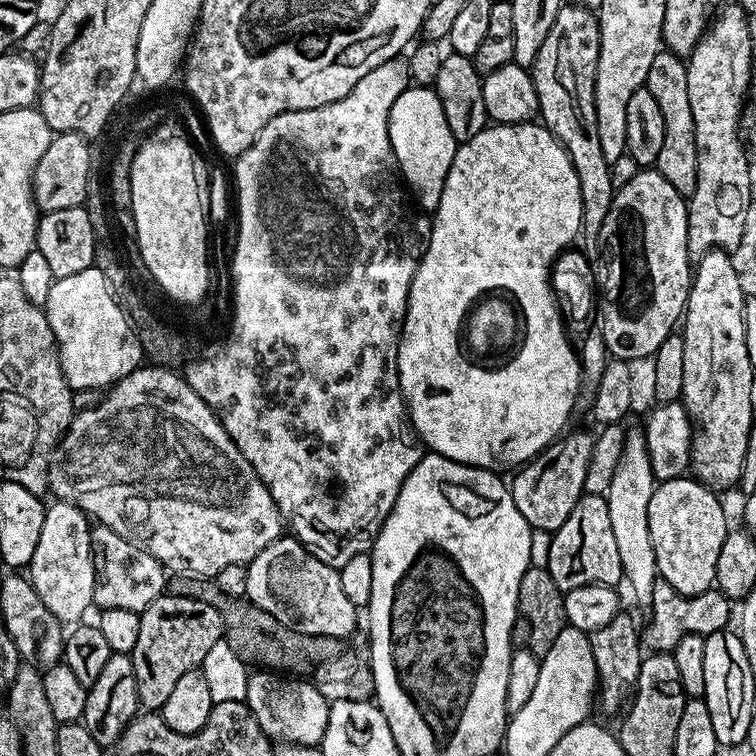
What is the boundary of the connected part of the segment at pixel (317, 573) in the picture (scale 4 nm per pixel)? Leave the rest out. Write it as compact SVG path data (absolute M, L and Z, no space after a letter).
M281 535L280 539L266 546L266 550L259 552L246 567L248 572L245 597L252 600L262 610L266 610L266 614L274 614L278 622L311 636L347 638L355 630L358 610L354 602L350 602L350 598L346 598L346 593L342 590L339 571L312 555L299 540L291 535Z

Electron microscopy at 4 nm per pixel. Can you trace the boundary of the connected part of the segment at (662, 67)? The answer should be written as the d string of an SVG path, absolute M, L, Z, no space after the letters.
M662 50L650 66L647 87L658 101L662 110L662 122L666 126L666 135L662 137L662 150L654 165L656 171L678 190L685 198L694 194L698 182L698 150L694 146L694 113L690 110L690 86L686 86L687 63L673 52Z

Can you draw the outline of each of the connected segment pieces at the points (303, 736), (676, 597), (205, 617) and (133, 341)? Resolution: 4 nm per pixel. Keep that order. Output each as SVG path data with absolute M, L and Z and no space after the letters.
M256 670L249 675L244 703L273 741L316 746L324 736L330 701L316 689L315 683L307 684L304 680L307 679L289 678L271 670Z
M657 579L652 591L652 621L642 632L642 644L648 652L671 652L687 636L709 636L712 632L722 632L729 627L728 619L733 619L734 604L719 590L709 590L697 596L683 596L670 586L670 582Z
M162 594L140 613L138 642L130 653L134 662L134 678L138 678L138 698L148 710L159 710L170 698L178 678L201 667L214 642L222 639L222 618L214 606L189 596Z
M94 267L78 270L78 274L57 276L51 282L53 284L49 286L44 300L42 299L42 307L50 322L50 330L54 330L54 338L60 351L62 374L73 393L92 392L95 388L107 390L141 367L145 355L136 337L136 328L125 314L121 301L114 295L112 285L103 277L102 270Z

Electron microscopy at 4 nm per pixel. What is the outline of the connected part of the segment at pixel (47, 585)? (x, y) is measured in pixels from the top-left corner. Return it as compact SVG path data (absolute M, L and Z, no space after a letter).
M65 500L49 503L44 509L42 535L38 537L34 558L26 569L34 590L38 590L38 598L46 602L46 610L65 626L83 621L84 611L93 607L96 571L92 557L92 529L90 518L77 504Z

